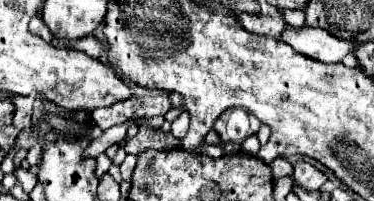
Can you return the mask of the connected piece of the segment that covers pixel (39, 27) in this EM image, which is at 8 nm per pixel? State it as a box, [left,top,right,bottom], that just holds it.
[29,16,53,42]

